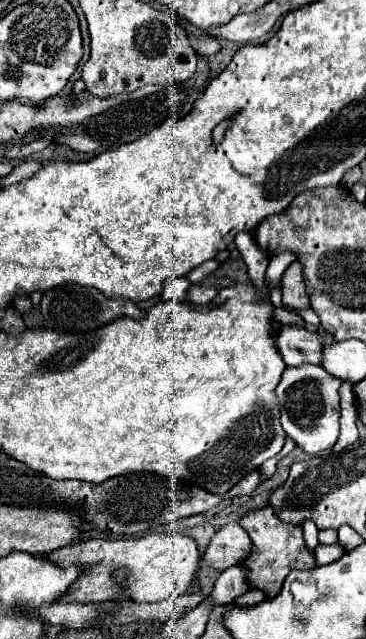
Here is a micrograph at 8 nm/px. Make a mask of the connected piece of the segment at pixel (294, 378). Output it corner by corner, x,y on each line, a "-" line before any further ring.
298,365
286,367
282,373
282,381
276,387
276,397
280,403
282,427
288,437
296,441
296,445
310,453
318,455
338,441
338,419
340,419
340,397
338,397
340,379
326,373
318,365

